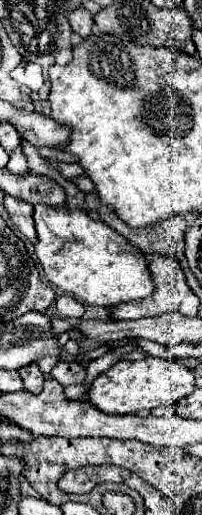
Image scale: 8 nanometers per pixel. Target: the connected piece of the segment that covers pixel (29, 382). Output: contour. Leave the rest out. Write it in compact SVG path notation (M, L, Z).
M27 365L27 367L21 367L19 369L21 377L23 377L23 383L25 383L25 389L29 393L41 393L43 389L43 383L45 383L45 375L41 373L39 365Z

